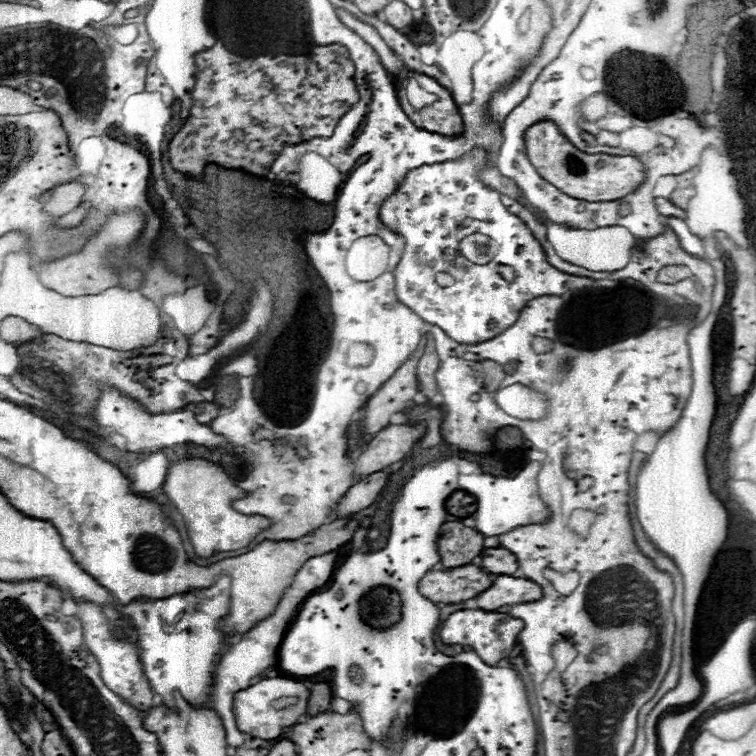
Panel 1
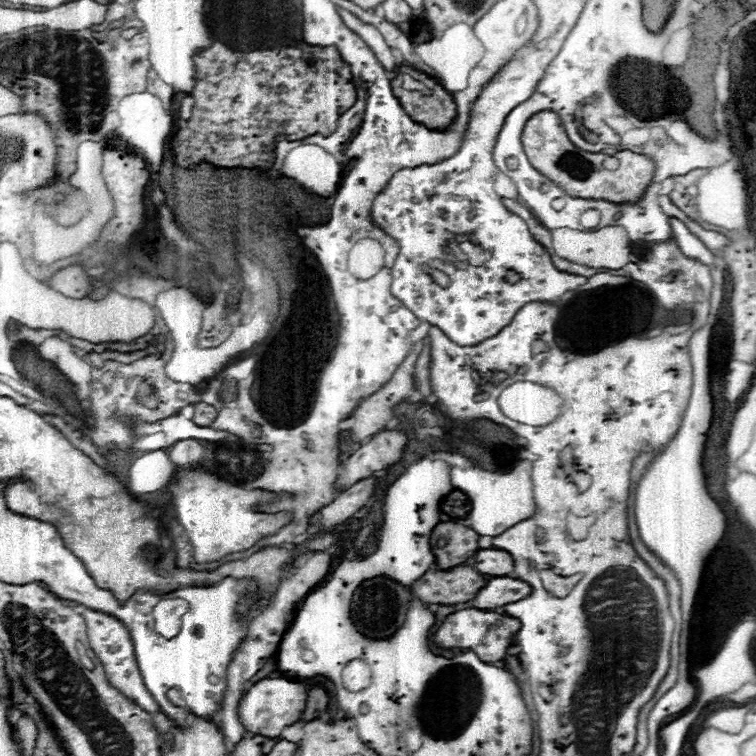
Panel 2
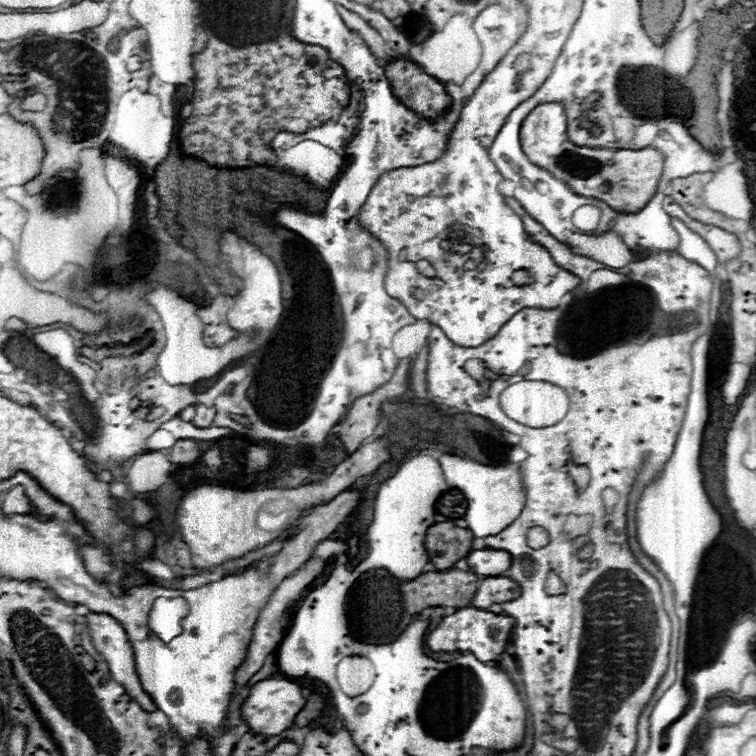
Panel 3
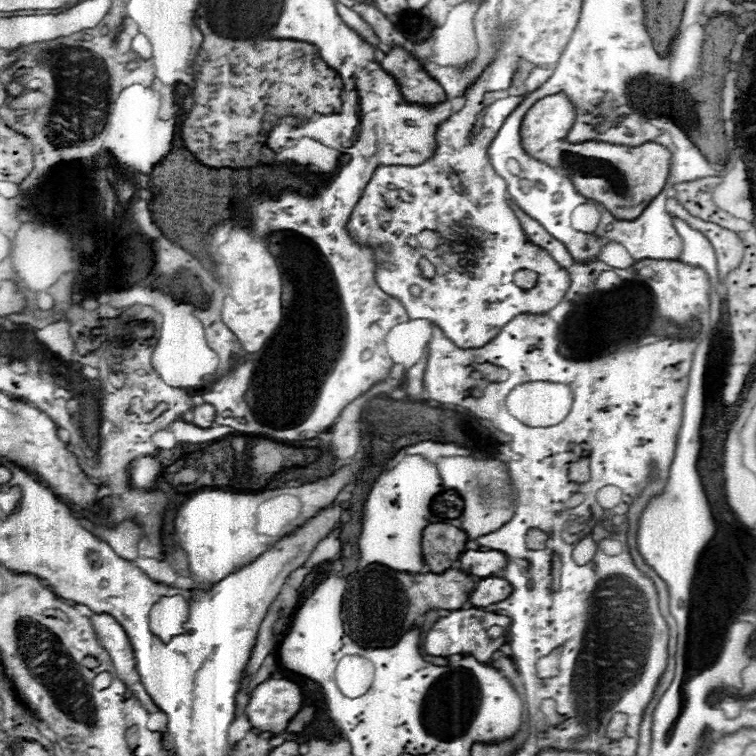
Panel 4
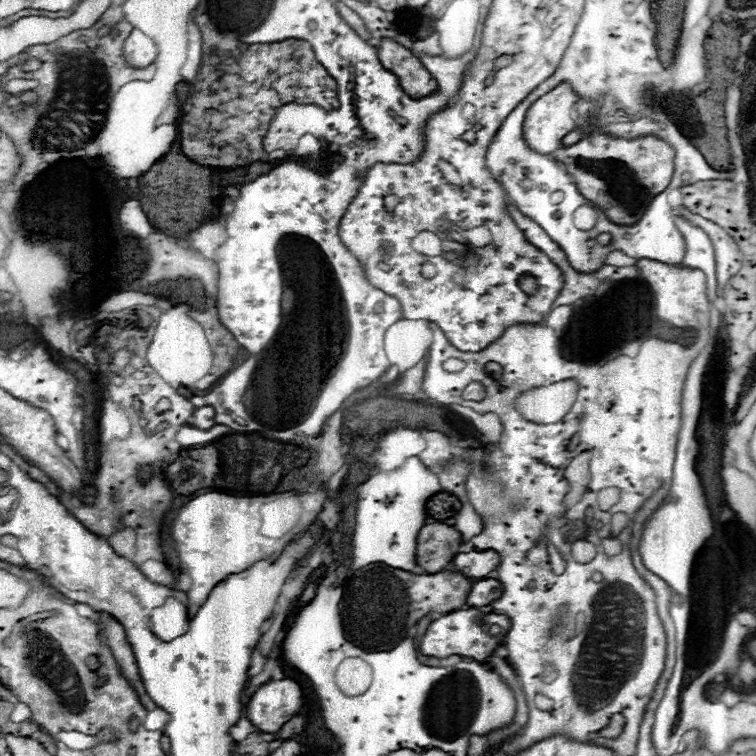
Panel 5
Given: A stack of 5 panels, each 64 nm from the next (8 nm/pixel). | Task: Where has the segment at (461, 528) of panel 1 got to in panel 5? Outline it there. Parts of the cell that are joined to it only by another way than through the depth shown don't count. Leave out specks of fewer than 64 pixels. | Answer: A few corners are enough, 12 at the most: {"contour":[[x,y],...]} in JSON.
{"contour":[[448,524],[422,526],[416,564],[444,570],[458,554],[460,532]]}

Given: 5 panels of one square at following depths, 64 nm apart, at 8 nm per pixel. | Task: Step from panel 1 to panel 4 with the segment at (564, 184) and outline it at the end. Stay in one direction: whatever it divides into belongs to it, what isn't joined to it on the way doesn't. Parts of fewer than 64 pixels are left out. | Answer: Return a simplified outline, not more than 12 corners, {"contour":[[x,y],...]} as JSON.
{"contour":[[538,100],[524,150],[566,168],[576,190],[634,220],[666,186],[670,152],[566,142],[574,104]]}

